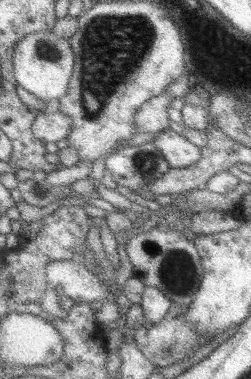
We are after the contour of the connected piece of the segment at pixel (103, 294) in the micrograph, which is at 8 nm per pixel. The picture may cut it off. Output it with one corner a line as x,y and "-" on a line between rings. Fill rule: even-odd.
74,261
50,262
46,267
46,281
50,288
75,303
104,302
110,294
97,275

